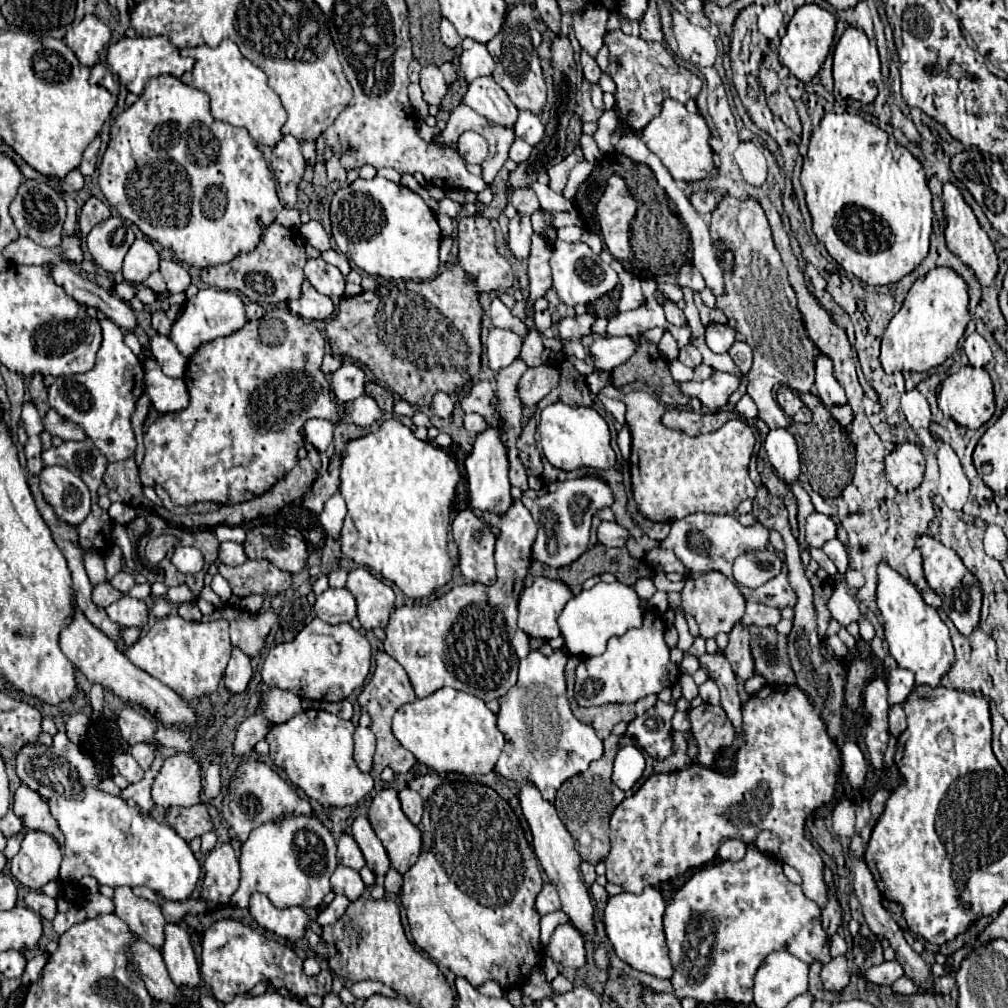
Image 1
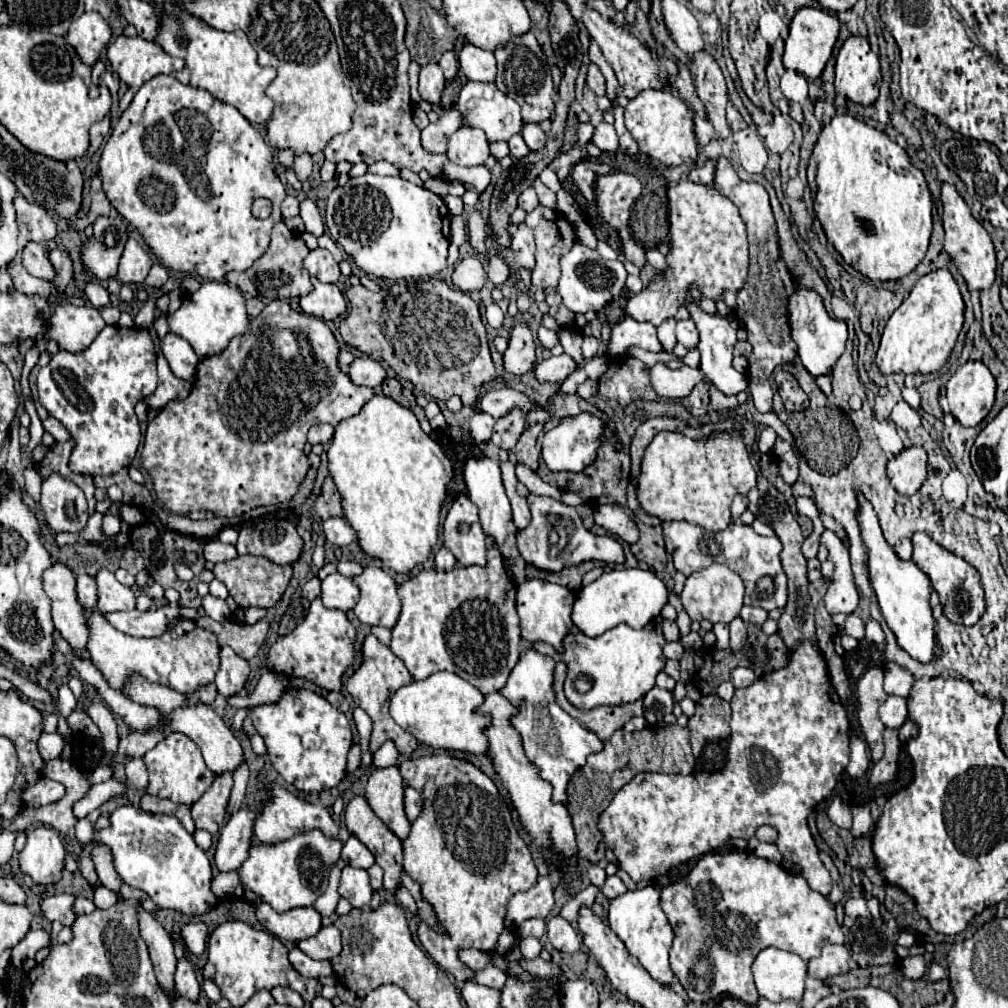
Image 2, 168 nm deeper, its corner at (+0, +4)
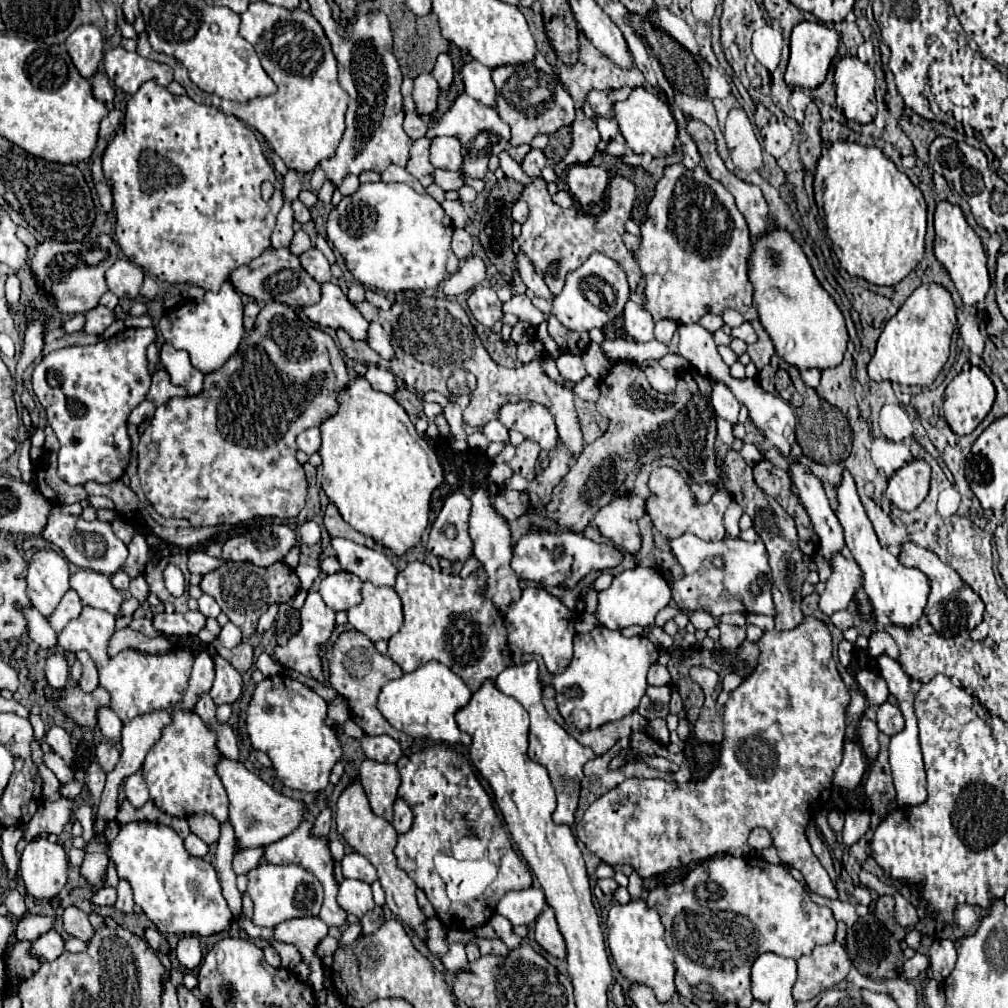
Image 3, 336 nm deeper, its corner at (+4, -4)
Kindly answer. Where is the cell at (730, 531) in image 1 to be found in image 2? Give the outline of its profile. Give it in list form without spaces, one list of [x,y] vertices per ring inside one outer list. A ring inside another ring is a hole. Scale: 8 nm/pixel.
[[[739,520],[731,522],[727,526],[727,530],[713,534],[713,536],[711,536],[711,532],[703,530],[701,526],[693,526],[689,522],[663,522],[663,538],[665,538],[667,552],[671,554],[673,564],[681,574],[689,576],[697,570],[711,566],[713,562],[721,562],[729,570],[737,572],[743,578],[745,590],[747,590],[745,592],[747,606],[759,606],[767,612],[785,606],[785,602],[787,602],[787,576],[783,574],[781,560],[779,560],[779,552],[781,552],[779,538],[759,536],[753,532],[751,526],[745,526]],[[763,576],[771,578],[773,584],[765,584],[761,590],[761,586],[757,586],[757,582]]]

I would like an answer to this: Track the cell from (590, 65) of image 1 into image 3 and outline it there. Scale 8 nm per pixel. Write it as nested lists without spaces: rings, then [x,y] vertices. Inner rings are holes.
[[[591,90],[587,96],[587,102],[591,104],[597,116],[605,116],[605,118],[613,116],[613,102],[609,100],[609,94],[605,90]]]

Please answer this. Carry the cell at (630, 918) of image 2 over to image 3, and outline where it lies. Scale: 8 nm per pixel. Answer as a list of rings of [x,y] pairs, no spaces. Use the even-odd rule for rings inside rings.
[[[645,898],[631,900],[629,904],[615,904],[609,910],[607,942],[609,942],[609,950],[613,954],[617,968],[627,980],[647,984],[649,988],[653,988],[661,1004],[669,1002],[675,996],[677,990],[673,984],[673,976],[675,976],[673,954],[671,954],[671,948],[663,940],[663,924],[659,920],[659,914],[657,910],[651,910],[647,906]]]

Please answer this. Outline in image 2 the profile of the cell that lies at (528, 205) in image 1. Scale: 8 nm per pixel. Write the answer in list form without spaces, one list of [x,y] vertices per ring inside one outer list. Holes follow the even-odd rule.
[[[527,188],[527,190],[519,196],[519,206],[521,206],[525,212],[535,210],[537,204],[539,204],[539,202],[537,202],[537,194],[535,194],[533,188]]]

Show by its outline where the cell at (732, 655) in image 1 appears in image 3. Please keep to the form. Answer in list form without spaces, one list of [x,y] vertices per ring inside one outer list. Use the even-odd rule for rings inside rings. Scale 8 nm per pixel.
[[[719,624],[719,630],[721,630],[719,644],[727,650],[735,650],[745,640],[745,628],[731,626],[731,624]]]

